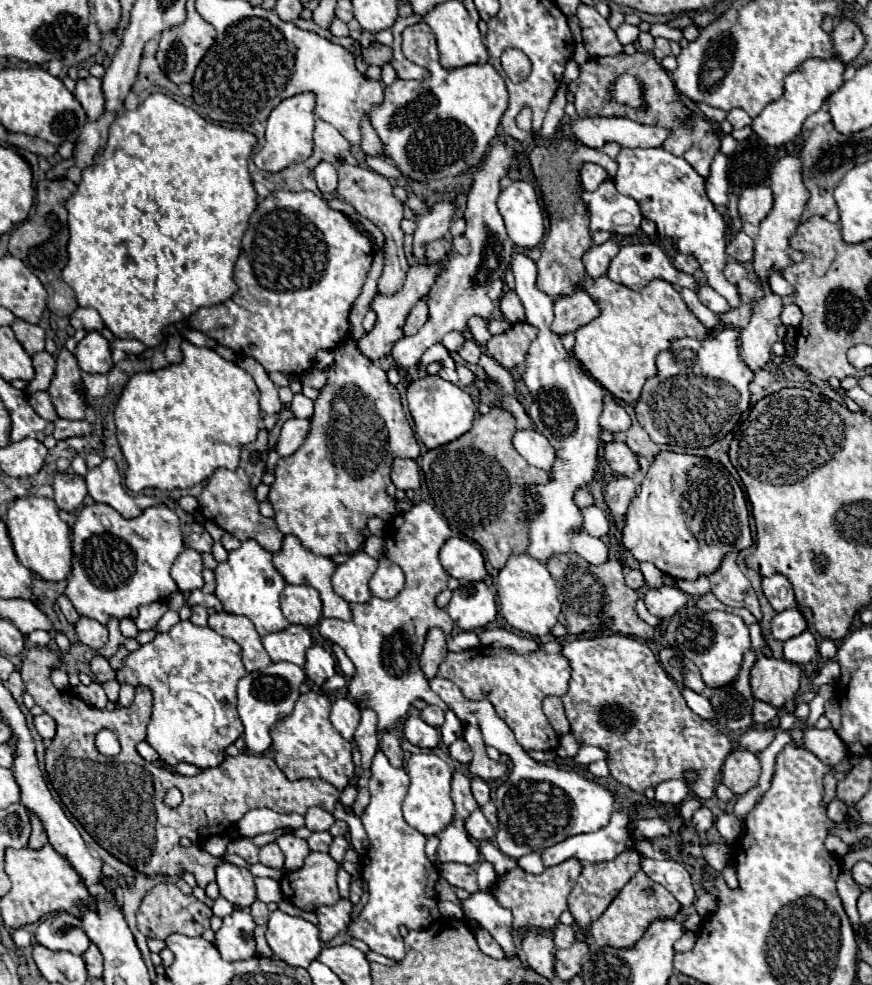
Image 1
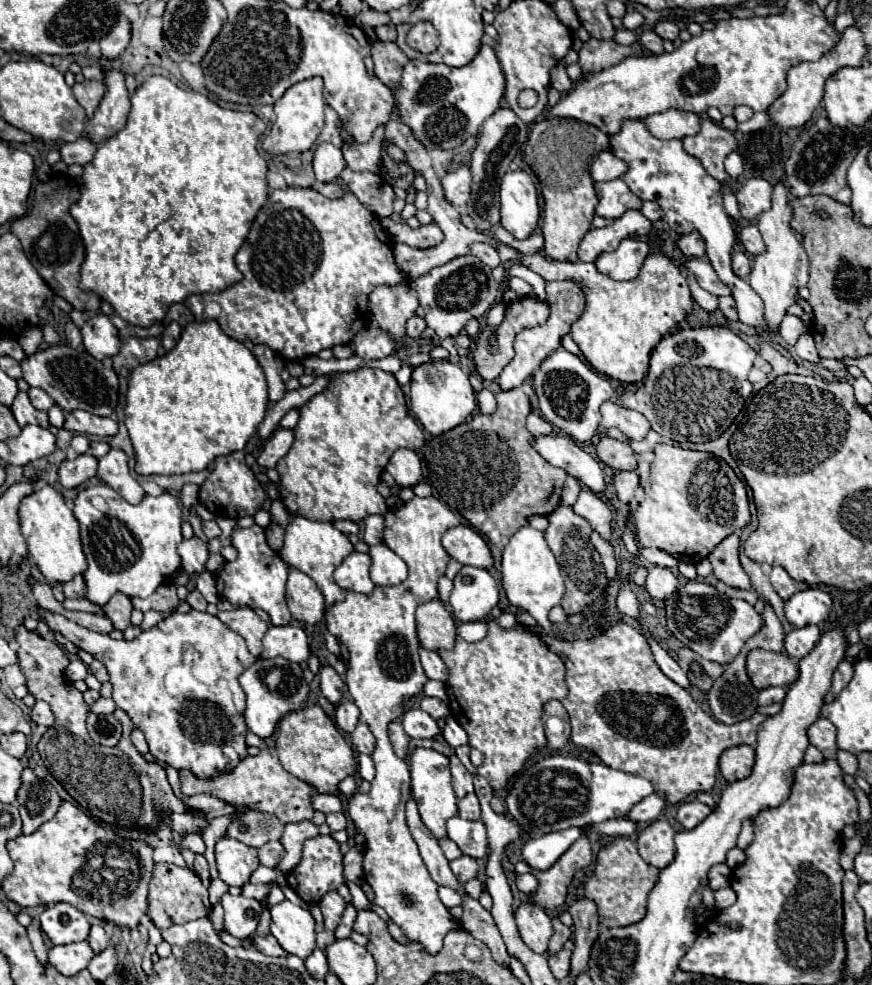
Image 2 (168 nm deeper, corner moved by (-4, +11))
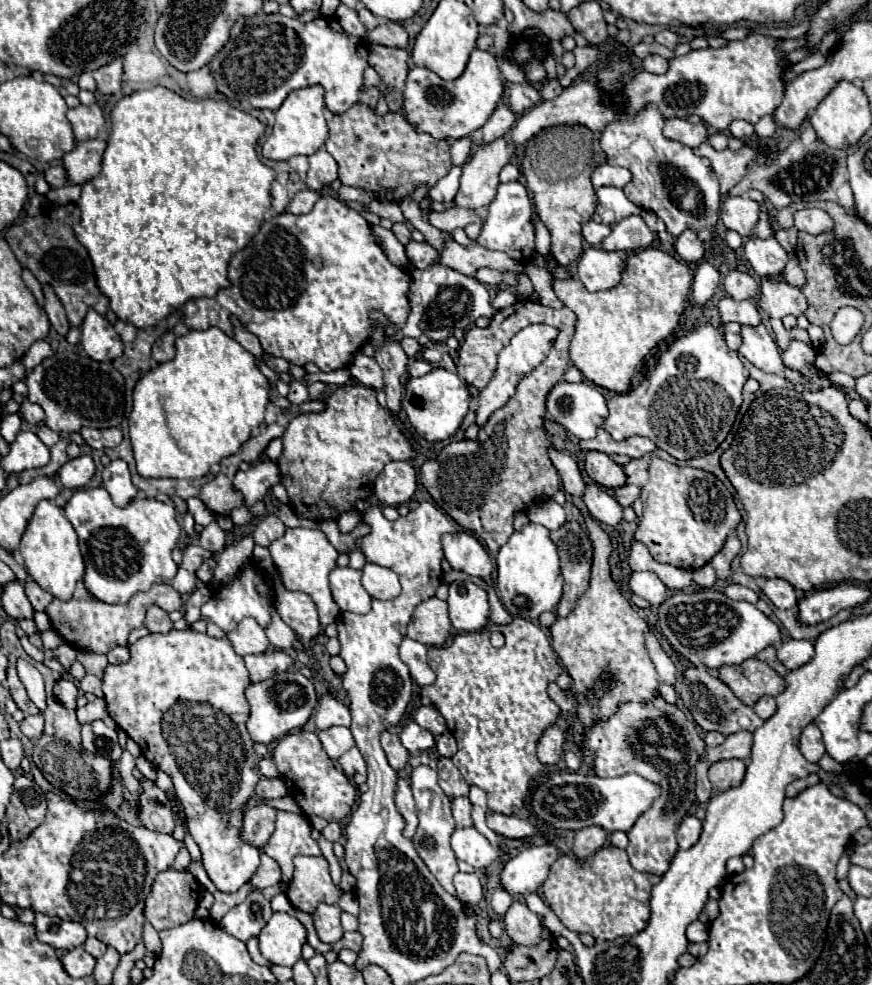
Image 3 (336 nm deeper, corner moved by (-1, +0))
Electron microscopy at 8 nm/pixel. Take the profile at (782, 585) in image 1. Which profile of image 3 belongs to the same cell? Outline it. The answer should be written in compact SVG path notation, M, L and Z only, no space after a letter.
M770 578L766 582L766 588L764 588L764 594L772 600L772 604L776 608L794 608L796 606L796 594L794 594L794 588L782 580L782 578Z

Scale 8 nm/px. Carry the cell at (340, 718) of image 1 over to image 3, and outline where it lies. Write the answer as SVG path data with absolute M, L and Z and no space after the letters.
M332 726L328 730L318 732L318 738L326 750L326 754L336 762L348 748L354 746L354 736L346 726Z

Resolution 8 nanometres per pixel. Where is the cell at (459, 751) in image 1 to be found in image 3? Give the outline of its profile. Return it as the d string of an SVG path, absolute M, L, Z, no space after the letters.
M444 732L438 740L436 740L436 748L438 748L438 754L444 756L444 758L452 758L456 754L456 740L450 732Z

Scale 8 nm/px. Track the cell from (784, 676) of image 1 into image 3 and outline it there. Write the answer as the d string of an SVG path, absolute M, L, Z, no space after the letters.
M748 658L736 666L724 666L718 670L718 678L728 684L734 696L746 706L754 706L754 702L766 694L778 696L786 690L784 678L758 658Z

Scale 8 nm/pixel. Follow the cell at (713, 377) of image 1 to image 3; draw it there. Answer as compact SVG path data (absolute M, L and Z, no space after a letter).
M710 324L678 338L654 364L644 382L626 394L616 394L608 400L610 416L604 420L604 428L616 440L624 440L628 436L646 436L658 448L666 450L676 460L688 460L696 456L704 456L714 452L724 438L728 436L738 410L742 406L742 386L746 382L744 364L738 358L738 352L730 350L724 342L724 336Z

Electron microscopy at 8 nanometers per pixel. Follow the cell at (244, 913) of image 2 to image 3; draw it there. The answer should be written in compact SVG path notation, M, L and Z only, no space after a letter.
M254 890L242 904L228 910L218 926L230 936L248 942L252 936L260 934L270 916L272 916L270 902L258 890Z

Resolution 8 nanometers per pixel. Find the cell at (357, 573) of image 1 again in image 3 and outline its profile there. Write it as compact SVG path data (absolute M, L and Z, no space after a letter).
M350 566L346 568L334 568L330 572L330 590L340 606L340 610L356 612L356 614L366 614L370 610L370 594L364 590L360 582L362 572L354 570Z

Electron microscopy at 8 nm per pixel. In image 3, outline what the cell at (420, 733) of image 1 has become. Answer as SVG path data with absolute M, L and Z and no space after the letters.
M410 722L408 726L404 726L404 730L400 732L400 740L408 752L424 752L432 748L436 742L434 736L428 730L420 728L416 722Z

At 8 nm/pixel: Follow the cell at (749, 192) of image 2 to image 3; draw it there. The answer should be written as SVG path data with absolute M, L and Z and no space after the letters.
M728 196L720 206L720 220L728 230L736 230L742 238L748 238L758 224L760 204L752 198Z

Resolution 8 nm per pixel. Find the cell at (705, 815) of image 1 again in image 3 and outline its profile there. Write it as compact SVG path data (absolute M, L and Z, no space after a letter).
M684 816L684 820L680 822L680 826L676 830L678 846L682 850L686 850L692 844L696 844L696 840L700 838L700 830L702 830L702 822L696 816Z

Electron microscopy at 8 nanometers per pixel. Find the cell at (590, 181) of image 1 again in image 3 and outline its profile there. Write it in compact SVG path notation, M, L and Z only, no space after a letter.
M600 164L592 174L592 184L594 184L594 188L600 188L600 186L624 188L630 182L630 178L632 178L632 174L626 168Z

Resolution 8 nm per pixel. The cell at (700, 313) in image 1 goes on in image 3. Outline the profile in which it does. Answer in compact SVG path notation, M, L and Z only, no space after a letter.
M702 262L694 274L692 280L692 298L696 304L704 306L714 294L716 294L716 286L718 286L718 270L714 266L710 266L708 262Z

